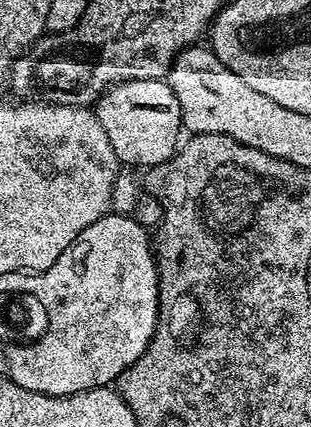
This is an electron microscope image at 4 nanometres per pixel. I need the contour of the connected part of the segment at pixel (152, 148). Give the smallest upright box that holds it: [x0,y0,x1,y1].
[95,79,183,169]

